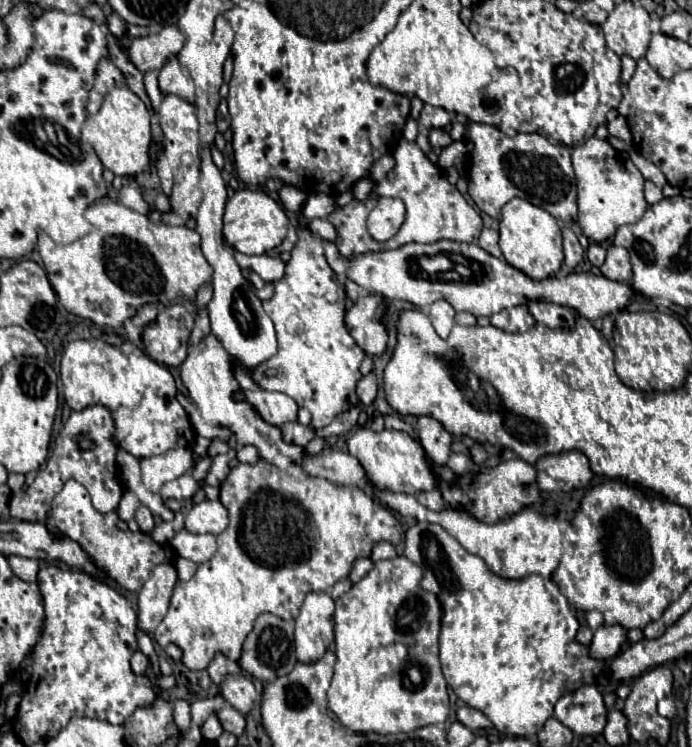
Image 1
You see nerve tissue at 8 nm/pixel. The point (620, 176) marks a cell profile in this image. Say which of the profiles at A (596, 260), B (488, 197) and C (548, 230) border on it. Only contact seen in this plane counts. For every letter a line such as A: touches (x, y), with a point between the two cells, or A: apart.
A: touches (598, 242)
B: touches (575, 183)
C: apart

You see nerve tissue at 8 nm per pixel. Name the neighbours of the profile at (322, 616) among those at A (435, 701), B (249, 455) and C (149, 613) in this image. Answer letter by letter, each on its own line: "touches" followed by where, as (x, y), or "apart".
A: touches (331, 624)
B: apart
C: apart

